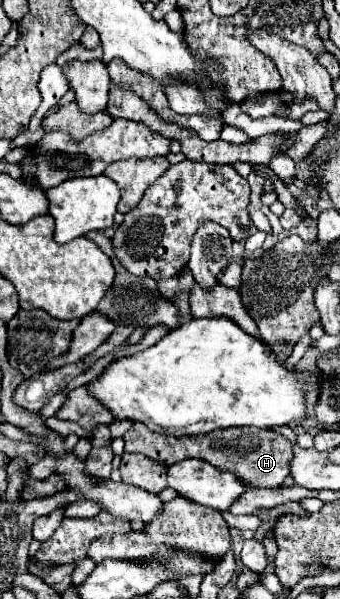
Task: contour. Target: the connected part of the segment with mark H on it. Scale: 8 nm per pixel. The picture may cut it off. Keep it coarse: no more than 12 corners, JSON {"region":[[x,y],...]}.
{"region":[[135,423],[125,451],[167,467],[195,457],[251,489],[289,475],[291,441],[229,427],[171,437]]}

